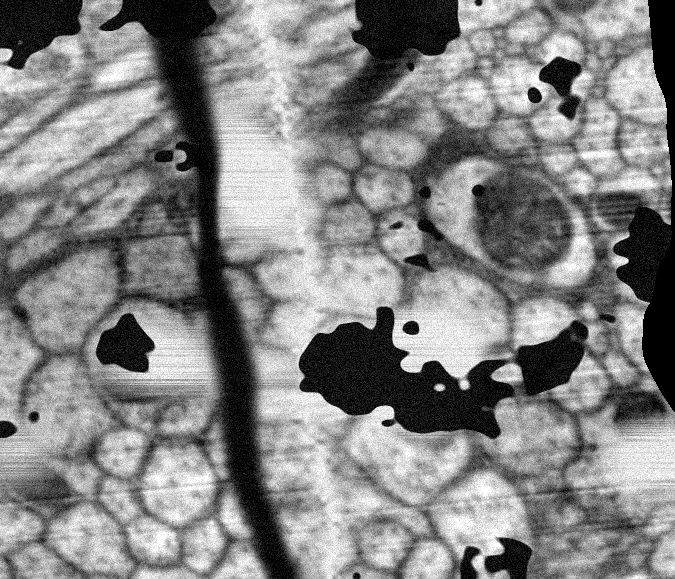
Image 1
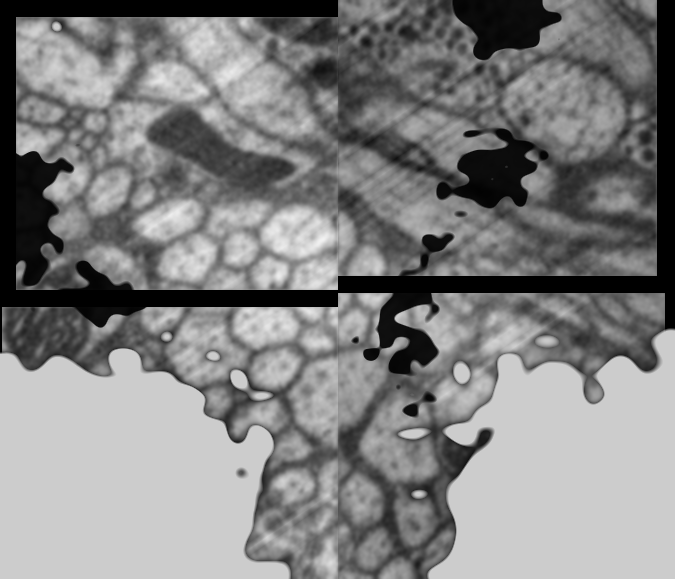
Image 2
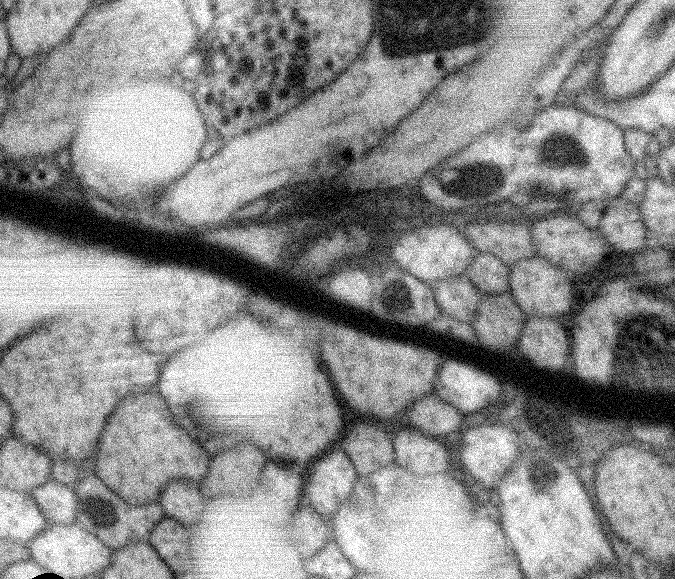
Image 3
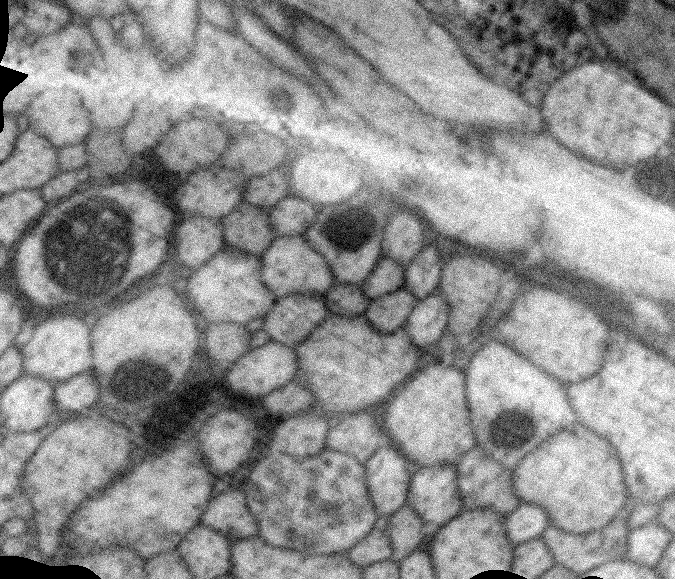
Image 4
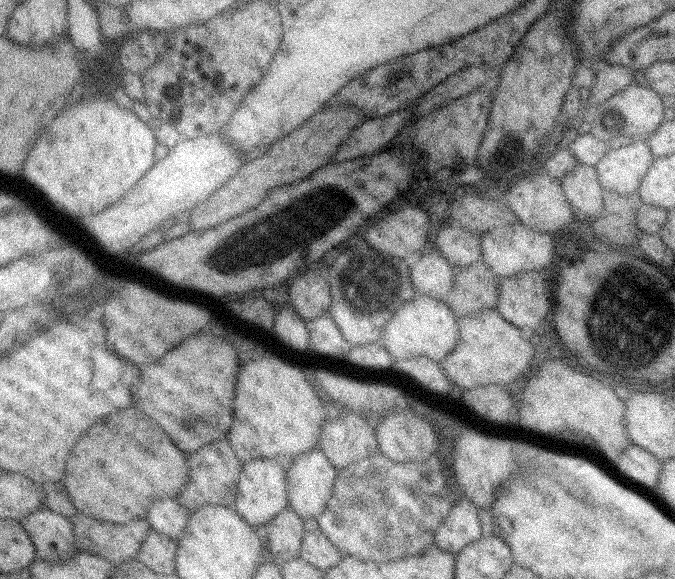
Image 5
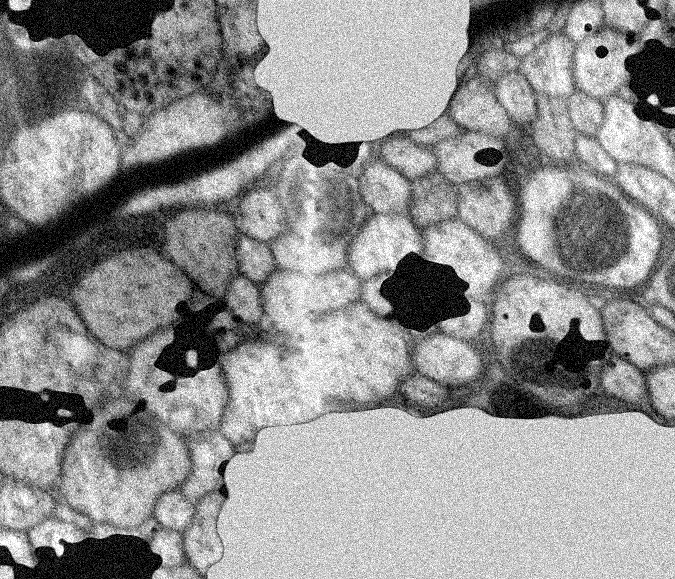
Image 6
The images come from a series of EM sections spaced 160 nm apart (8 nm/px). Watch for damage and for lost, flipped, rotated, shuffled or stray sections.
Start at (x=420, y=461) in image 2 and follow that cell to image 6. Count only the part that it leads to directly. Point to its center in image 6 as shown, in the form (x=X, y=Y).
(x=272, y=398)

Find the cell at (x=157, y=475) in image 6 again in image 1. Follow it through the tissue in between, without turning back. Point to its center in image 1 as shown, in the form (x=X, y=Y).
(x=63, y=417)

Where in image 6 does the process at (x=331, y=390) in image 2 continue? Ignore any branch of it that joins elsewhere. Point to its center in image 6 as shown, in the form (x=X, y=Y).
(x=354, y=355)

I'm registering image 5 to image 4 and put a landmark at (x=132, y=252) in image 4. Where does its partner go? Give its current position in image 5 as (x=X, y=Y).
(x=581, y=314)

